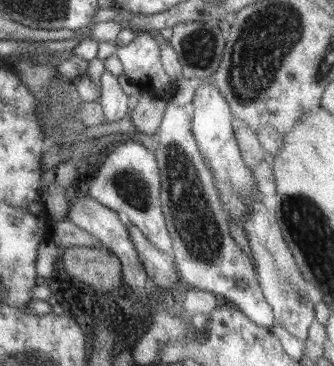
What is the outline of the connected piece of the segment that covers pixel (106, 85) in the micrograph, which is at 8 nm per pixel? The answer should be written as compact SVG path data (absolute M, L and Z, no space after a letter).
M105 69L101 75L101 90L98 93L107 122L119 121L127 116L128 97L120 86L117 76Z

